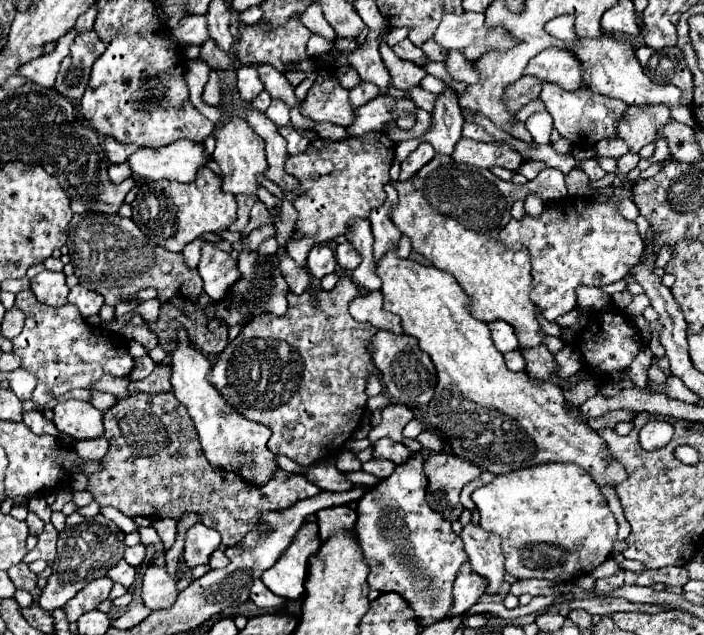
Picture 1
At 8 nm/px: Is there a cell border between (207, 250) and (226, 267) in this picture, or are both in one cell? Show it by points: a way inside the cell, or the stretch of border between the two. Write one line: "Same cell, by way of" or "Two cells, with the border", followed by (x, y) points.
Same cell, by way of (204, 269)

